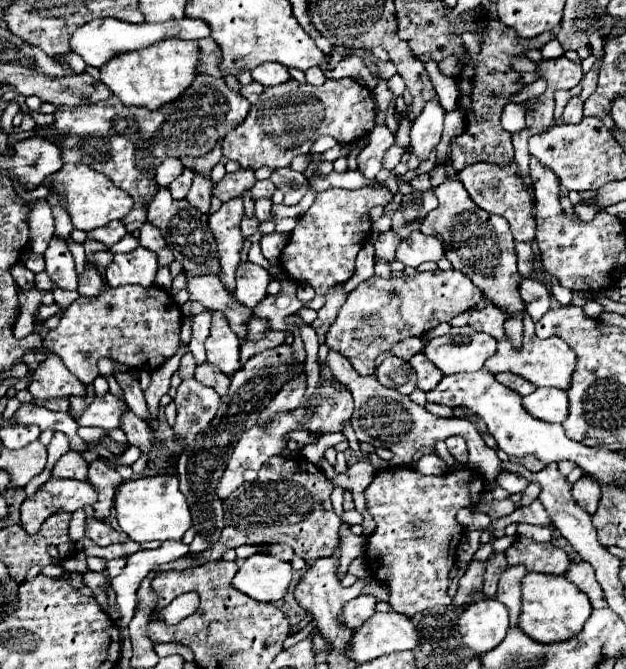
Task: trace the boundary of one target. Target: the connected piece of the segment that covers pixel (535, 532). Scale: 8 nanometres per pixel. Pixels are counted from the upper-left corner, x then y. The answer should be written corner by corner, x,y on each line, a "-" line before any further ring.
520,523
518,525
518,535
530,537
534,541
550,541
552,539
552,531
554,531
554,525
552,523
548,523
548,525
528,525
528,523

